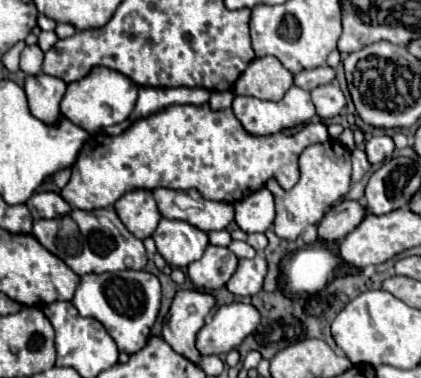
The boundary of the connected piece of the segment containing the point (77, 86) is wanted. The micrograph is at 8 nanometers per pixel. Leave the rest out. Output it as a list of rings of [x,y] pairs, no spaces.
[[[94,67],[90,75],[84,75],[82,79],[68,85],[66,95],[62,97],[62,103],[60,103],[60,111],[74,125],[82,127],[86,133],[92,135],[102,131],[104,127],[110,127],[128,119],[130,111],[134,109],[136,97],[138,97],[138,85],[126,79],[126,75],[122,75],[120,71],[110,71],[108,67]]]

